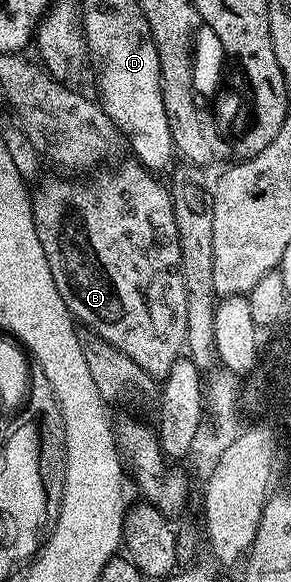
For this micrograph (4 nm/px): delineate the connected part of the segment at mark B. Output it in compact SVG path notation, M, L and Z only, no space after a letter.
M138 162L123 164L116 172L111 172L108 176L99 176L96 180L89 181L88 184L78 184L75 181L78 179L64 178L62 175L55 174L52 180L43 178L38 181L39 189L31 192L31 209L33 210L33 222L37 226L37 238L41 238L41 250L45 250L49 270L53 270L53 282L57 282L57 290L65 306L71 311L71 315L84 329L110 342L114 348L121 350L121 354L133 358L133 362L137 362L141 370L145 370L150 376L162 378L171 369L173 362L180 359L184 351L187 339L187 319L185 318L185 282L179 269L181 246L177 238L177 222L173 214L168 185L161 184L158 178L160 177L154 171L148 171Z

